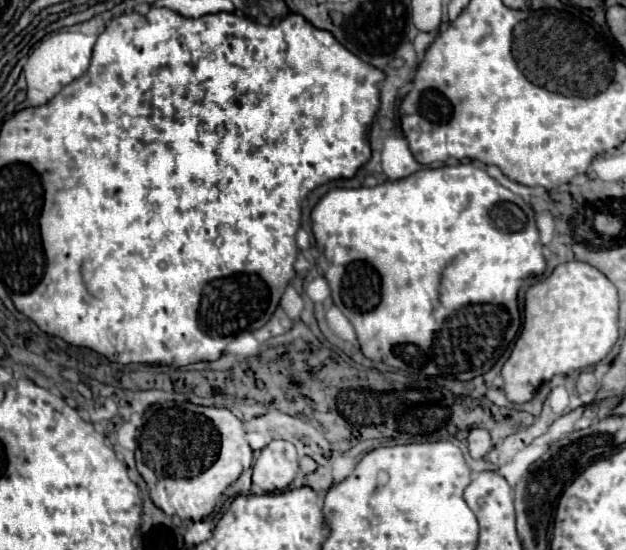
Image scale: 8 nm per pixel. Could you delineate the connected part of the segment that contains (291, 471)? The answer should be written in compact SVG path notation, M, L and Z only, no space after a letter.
M271 441L253 465L253 485L265 493L285 489L297 475L297 453L289 441Z

